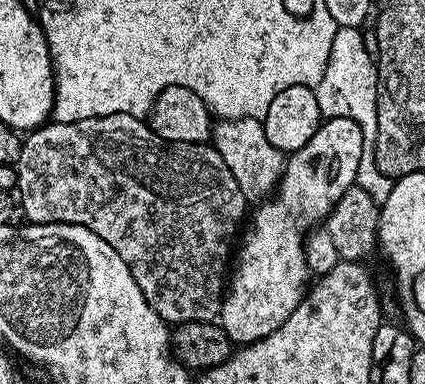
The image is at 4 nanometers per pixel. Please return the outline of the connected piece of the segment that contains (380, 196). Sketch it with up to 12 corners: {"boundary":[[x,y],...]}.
{"boundary":[[336,28],[314,86],[320,118],[362,133],[355,177],[376,204],[394,180],[376,163],[378,64],[360,28]]}

